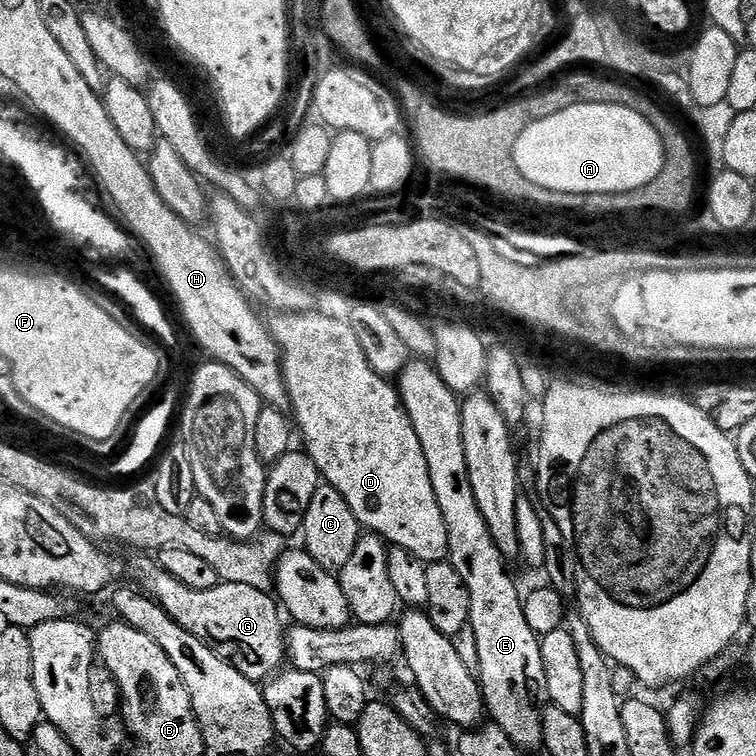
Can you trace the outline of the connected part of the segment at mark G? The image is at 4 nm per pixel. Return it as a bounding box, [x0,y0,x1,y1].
[136,558,286,682]

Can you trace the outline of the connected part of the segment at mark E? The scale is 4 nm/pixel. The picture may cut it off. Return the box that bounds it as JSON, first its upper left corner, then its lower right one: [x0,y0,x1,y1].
[398,359,544,753]

